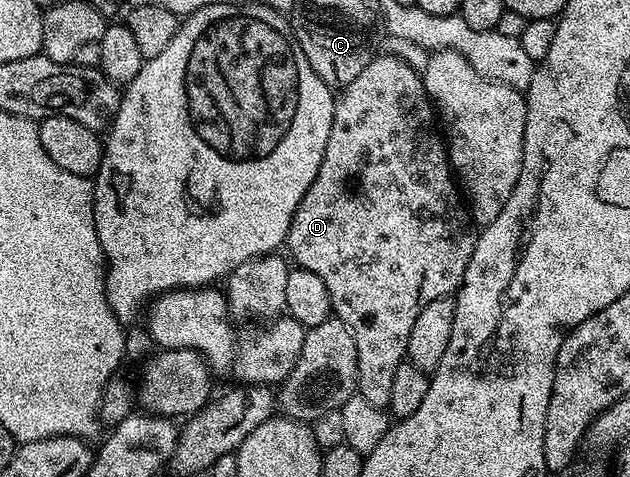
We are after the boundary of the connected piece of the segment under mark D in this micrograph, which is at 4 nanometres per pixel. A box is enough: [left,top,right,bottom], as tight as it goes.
[285,54,477,409]

